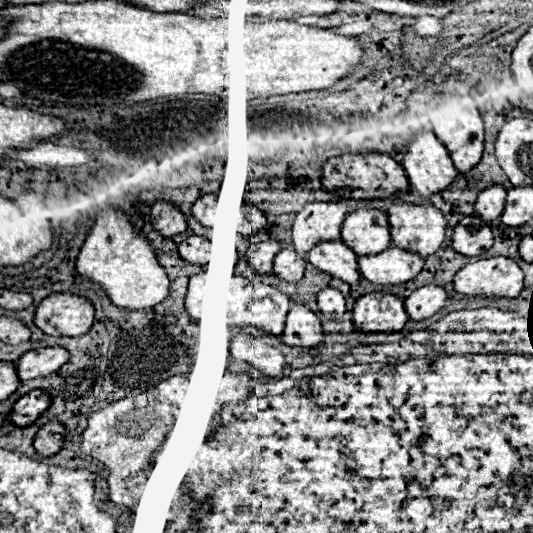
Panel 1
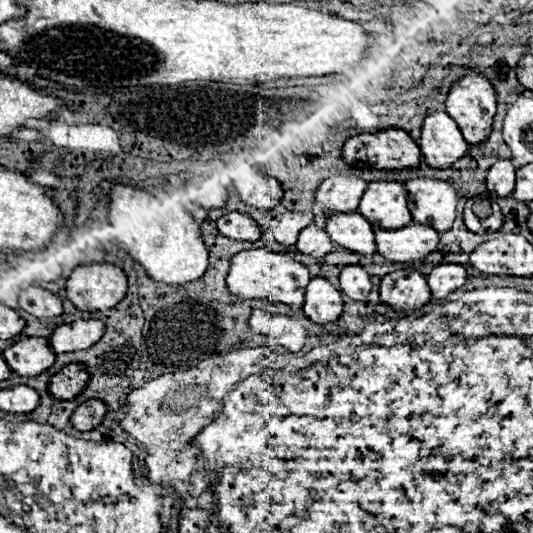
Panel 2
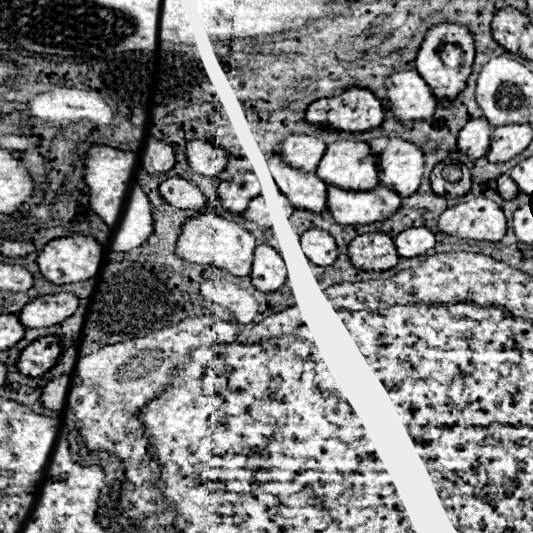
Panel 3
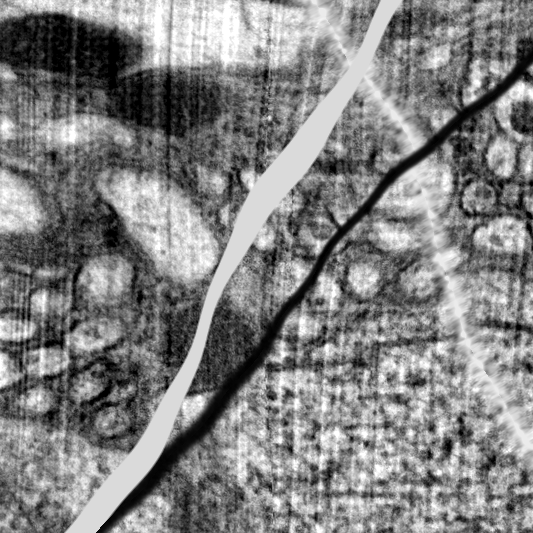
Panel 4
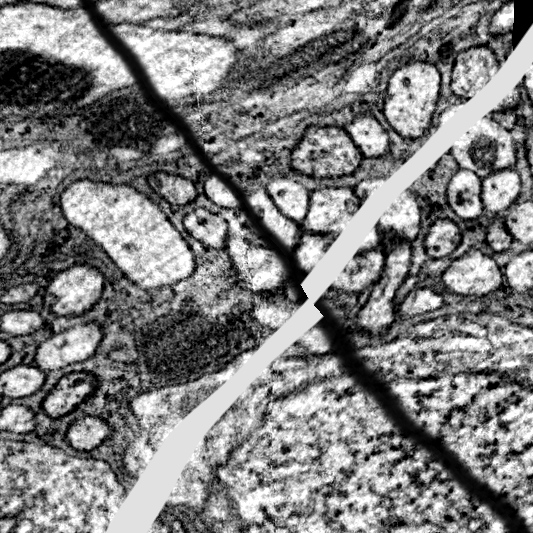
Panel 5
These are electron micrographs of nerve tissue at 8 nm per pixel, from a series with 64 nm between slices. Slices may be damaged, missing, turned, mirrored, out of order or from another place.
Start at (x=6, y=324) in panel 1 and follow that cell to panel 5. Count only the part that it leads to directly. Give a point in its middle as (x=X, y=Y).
(x=19, y=323)

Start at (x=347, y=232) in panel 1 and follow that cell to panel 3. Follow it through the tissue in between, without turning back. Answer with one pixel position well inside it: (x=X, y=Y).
(x=349, y=163)

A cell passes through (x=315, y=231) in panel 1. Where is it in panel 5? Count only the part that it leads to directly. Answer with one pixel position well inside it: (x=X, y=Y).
(x=290, y=195)

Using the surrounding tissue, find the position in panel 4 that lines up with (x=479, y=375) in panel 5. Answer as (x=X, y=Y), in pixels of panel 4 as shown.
(x=504, y=330)

